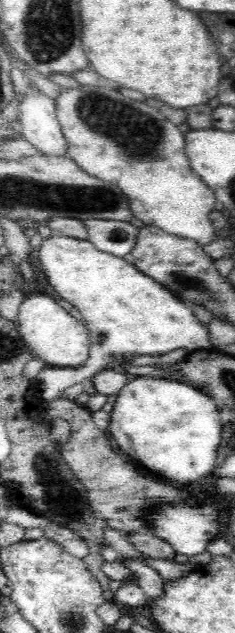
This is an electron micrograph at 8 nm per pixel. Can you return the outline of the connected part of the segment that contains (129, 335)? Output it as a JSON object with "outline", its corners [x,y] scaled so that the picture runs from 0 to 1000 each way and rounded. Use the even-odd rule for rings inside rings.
{"outline":[[[251,368],[187,374],[157,395],[213,450],[272,476],[306,479],[374,510],[383,550],[379,564],[340,580],[196,577],[162,589],[170,632],[213,637],[247,630],[285,611],[460,585],[468,577],[502,573],[485,561],[536,570],[536,564],[702,561],[749,551],[791,551],[800,558],[894,551],[885,517],[826,501],[826,491],[791,482],[783,471],[621,436],[540,408],[409,393],[374,378],[332,379]]]}

